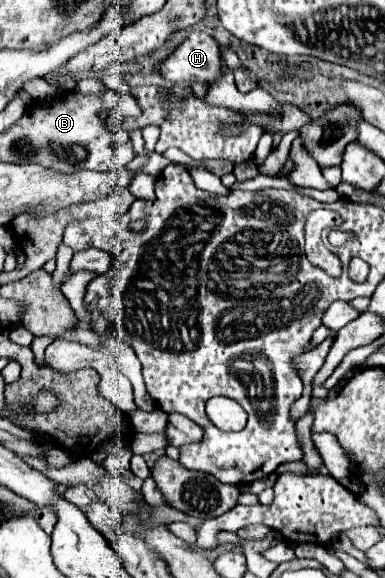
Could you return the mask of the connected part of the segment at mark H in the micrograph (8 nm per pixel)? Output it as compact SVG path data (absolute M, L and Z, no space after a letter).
M191 32L161 64L159 74L169 82L215 82L221 76L219 44L205 32Z

